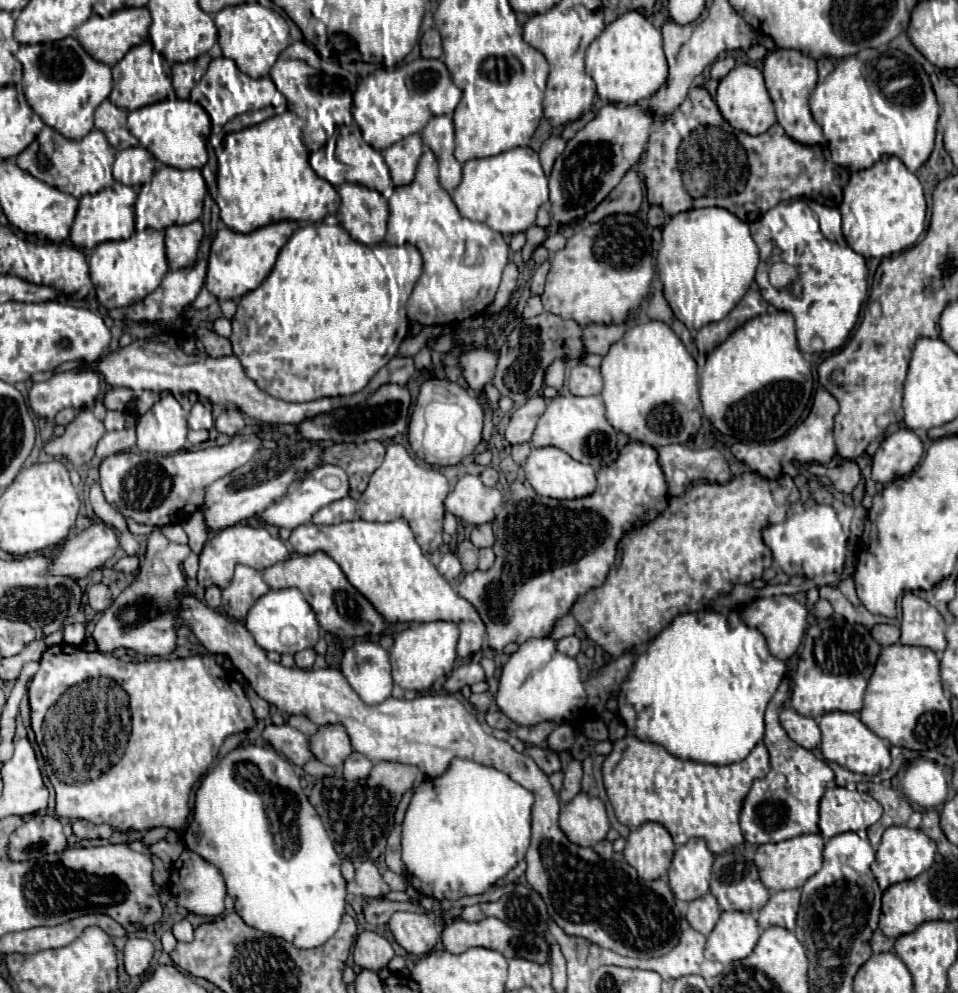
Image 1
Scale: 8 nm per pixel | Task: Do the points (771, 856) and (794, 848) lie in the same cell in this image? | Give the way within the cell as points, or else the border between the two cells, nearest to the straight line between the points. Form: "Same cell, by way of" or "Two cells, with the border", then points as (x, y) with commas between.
Same cell, by way of (780, 864)

